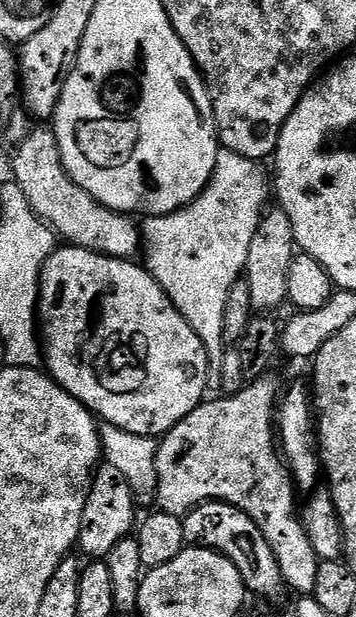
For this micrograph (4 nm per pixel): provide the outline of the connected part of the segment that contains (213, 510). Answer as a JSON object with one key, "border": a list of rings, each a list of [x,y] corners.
{"border":[[[202,502],[193,507],[188,514],[182,515],[183,540],[191,548],[210,548],[223,554],[237,568],[237,572],[244,587],[255,594],[275,594],[282,586],[285,586],[285,575],[275,559],[275,550],[267,543],[267,537],[259,531],[257,524],[245,512],[241,512],[235,506],[227,502]]]}

